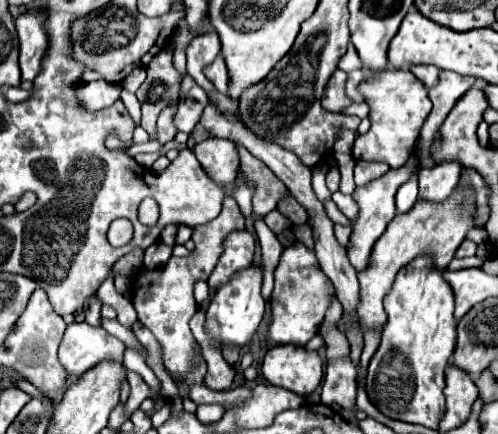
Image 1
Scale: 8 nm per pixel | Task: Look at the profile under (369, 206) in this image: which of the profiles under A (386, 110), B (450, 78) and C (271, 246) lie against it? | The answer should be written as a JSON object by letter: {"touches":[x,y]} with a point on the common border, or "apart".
{"A":{"touches":[406,159]},"B":{"touches":[419,157]},"C":"apart"}

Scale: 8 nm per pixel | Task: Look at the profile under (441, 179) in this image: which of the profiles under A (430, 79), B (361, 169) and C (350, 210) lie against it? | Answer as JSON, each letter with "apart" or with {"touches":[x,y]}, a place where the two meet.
{"A":"apart","B":"apart","C":"apart"}

